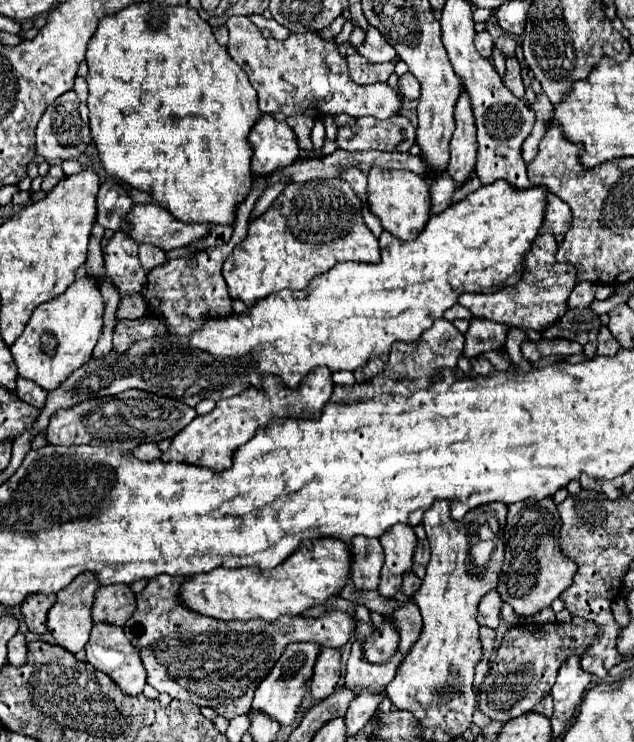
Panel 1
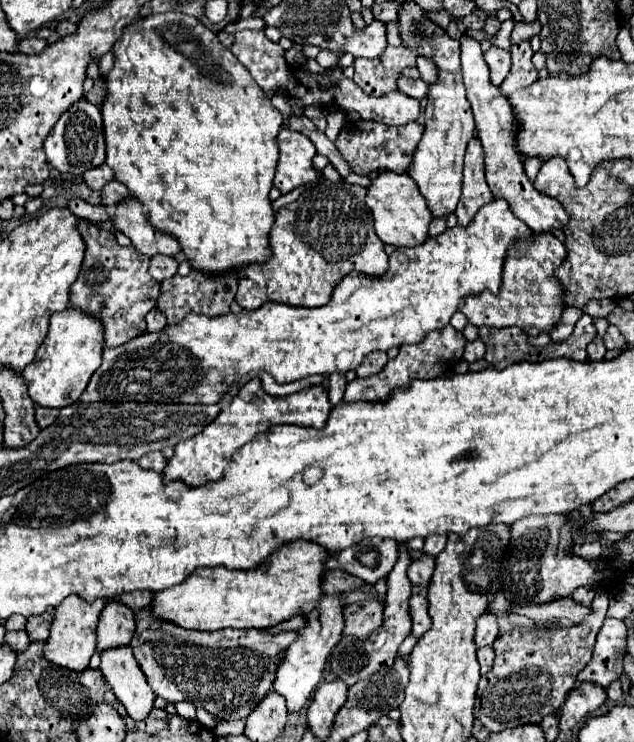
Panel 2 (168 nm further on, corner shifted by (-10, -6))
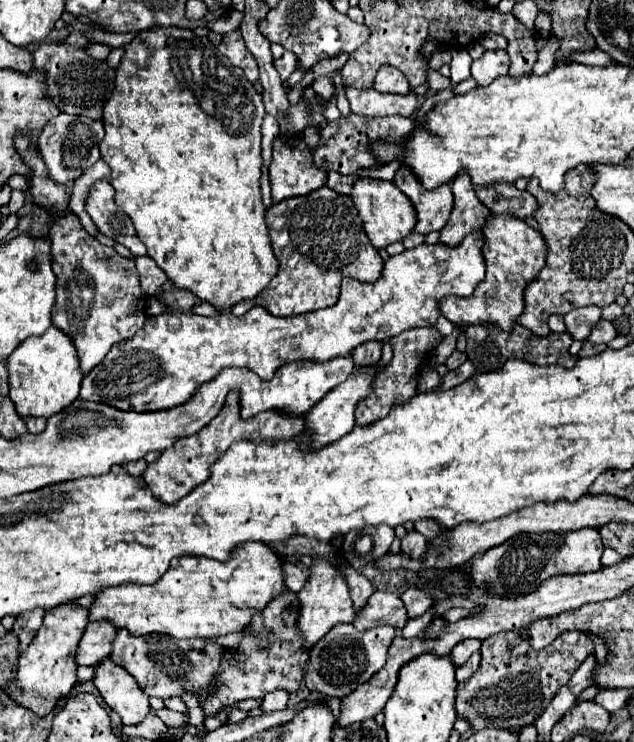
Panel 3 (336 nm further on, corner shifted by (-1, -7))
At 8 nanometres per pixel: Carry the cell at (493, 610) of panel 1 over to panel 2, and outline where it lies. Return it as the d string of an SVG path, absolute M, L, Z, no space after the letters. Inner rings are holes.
M483 613L483 617L479 617L479 621L477 621L475 645L477 645L477 647L493 645L493 641L497 639L497 633L499 633L497 615L493 615L493 613Z

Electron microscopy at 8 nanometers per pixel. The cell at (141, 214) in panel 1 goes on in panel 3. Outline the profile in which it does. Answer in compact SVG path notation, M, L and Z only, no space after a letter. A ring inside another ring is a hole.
M100 180L90 188L86 198L86 212L102 234L124 244L134 256L146 254L146 246L142 246L140 238L136 236L132 220L116 206L114 188L108 180Z

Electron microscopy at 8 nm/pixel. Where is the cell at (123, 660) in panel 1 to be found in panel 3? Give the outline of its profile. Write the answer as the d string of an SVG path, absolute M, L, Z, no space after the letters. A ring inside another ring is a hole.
M110 658L96 666L94 684L104 702L120 714L124 724L140 724L150 712L148 696L140 690L138 682Z

